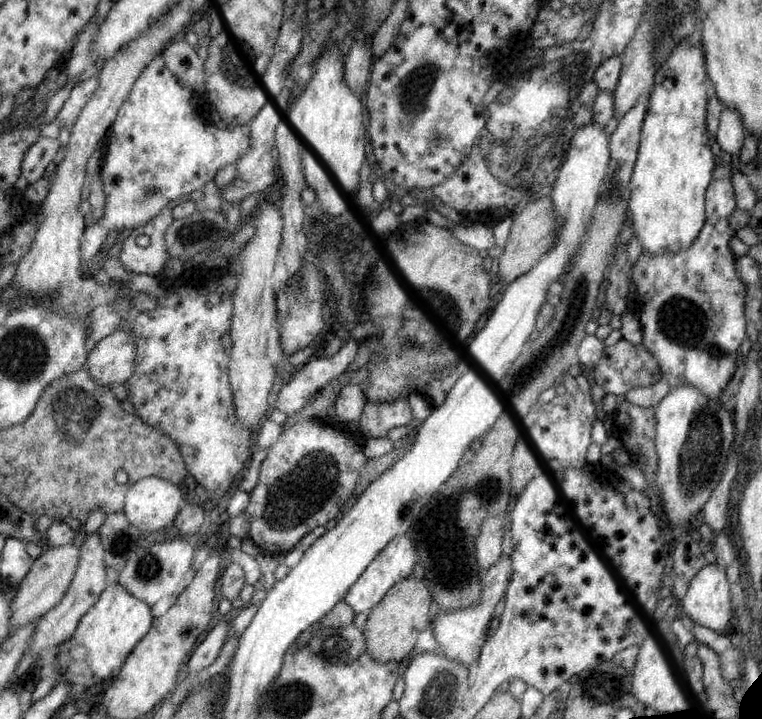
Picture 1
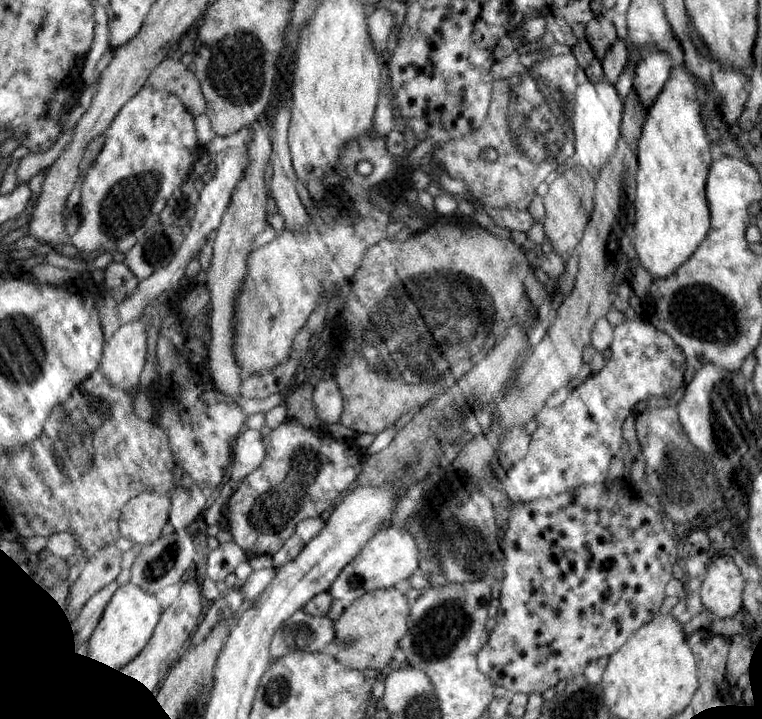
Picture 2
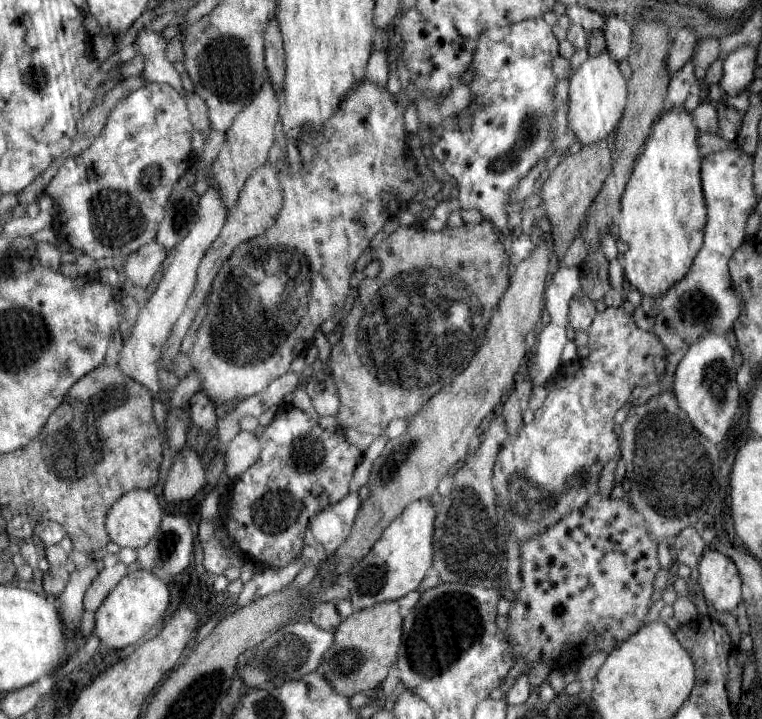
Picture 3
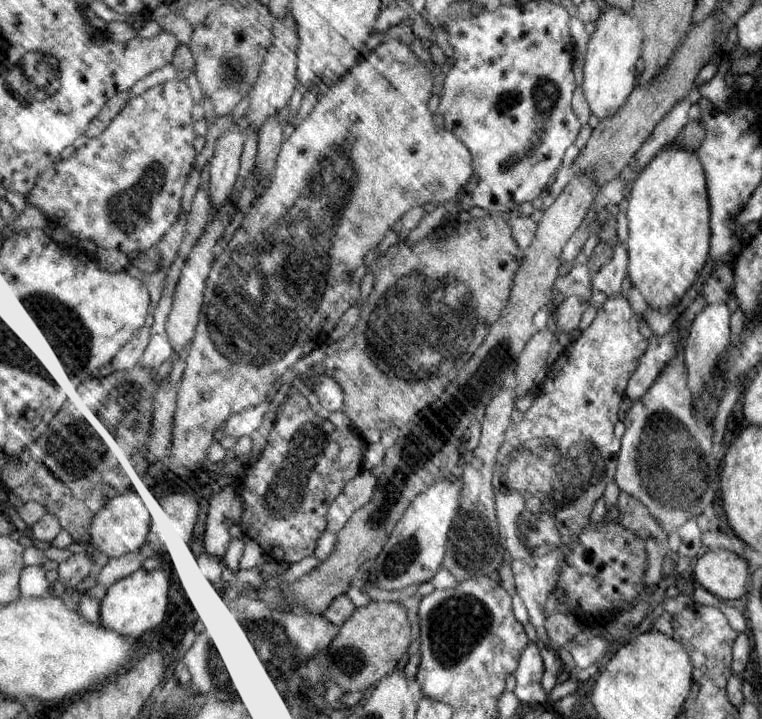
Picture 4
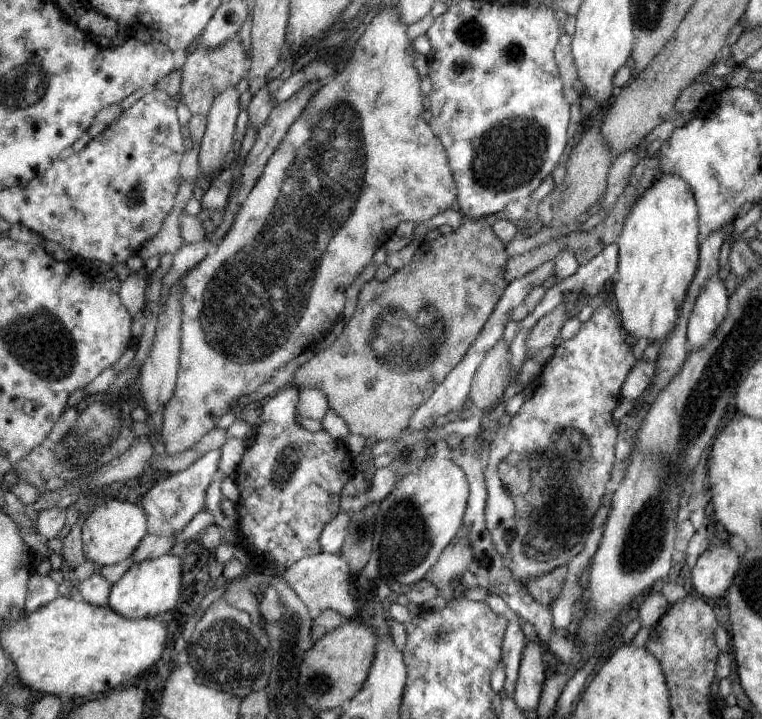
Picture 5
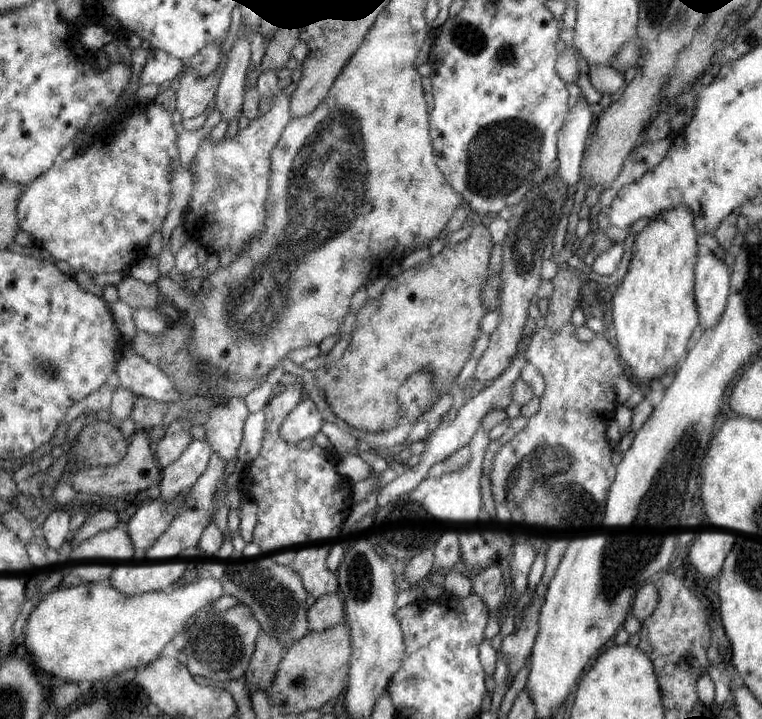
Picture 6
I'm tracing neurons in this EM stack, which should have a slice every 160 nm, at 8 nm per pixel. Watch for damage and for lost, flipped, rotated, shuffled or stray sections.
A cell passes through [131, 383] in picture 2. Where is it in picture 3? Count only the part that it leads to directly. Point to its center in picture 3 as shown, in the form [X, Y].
[139, 358]

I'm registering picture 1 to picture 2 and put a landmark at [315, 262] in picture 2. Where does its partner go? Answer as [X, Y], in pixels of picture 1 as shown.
[333, 256]

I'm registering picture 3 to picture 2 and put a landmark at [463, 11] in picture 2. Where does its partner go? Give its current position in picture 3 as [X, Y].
[462, 13]

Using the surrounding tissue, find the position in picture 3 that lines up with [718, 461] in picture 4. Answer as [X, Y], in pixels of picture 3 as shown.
[716, 462]

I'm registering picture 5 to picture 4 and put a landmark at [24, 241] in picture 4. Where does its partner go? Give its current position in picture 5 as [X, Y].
[12, 249]

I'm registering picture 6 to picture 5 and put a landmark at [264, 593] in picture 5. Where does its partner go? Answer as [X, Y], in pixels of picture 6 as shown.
[264, 579]

